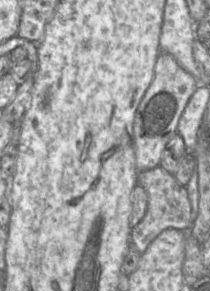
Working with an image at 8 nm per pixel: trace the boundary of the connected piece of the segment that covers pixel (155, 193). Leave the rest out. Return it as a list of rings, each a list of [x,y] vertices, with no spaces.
[[[157,166],[147,171],[139,171],[137,184],[141,185],[148,195],[148,205],[144,217],[131,230],[131,245],[144,253],[150,243],[165,229],[174,228],[189,231],[192,226],[191,203],[185,186],[162,167]]]

